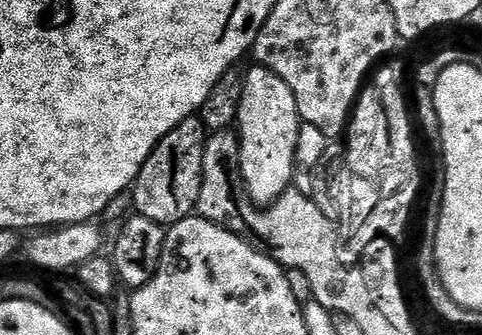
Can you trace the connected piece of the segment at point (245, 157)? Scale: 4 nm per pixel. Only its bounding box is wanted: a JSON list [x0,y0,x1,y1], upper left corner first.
[235,65,302,205]

